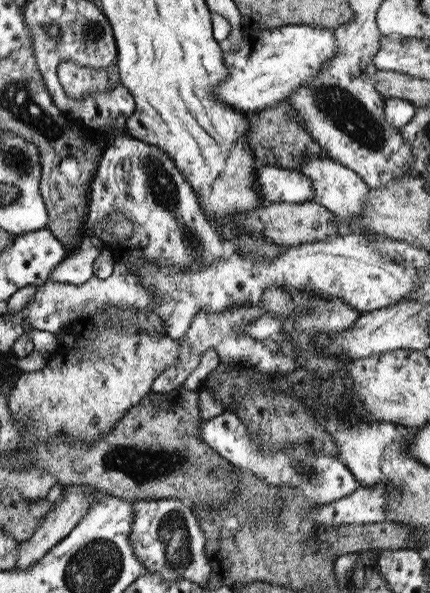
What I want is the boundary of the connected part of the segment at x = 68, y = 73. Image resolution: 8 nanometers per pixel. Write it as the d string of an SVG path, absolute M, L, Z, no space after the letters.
M67 60L58 65L58 82L63 86L66 96L80 99L87 95L87 92L107 92L114 89L120 84L120 75L113 66L106 70L96 70Z

